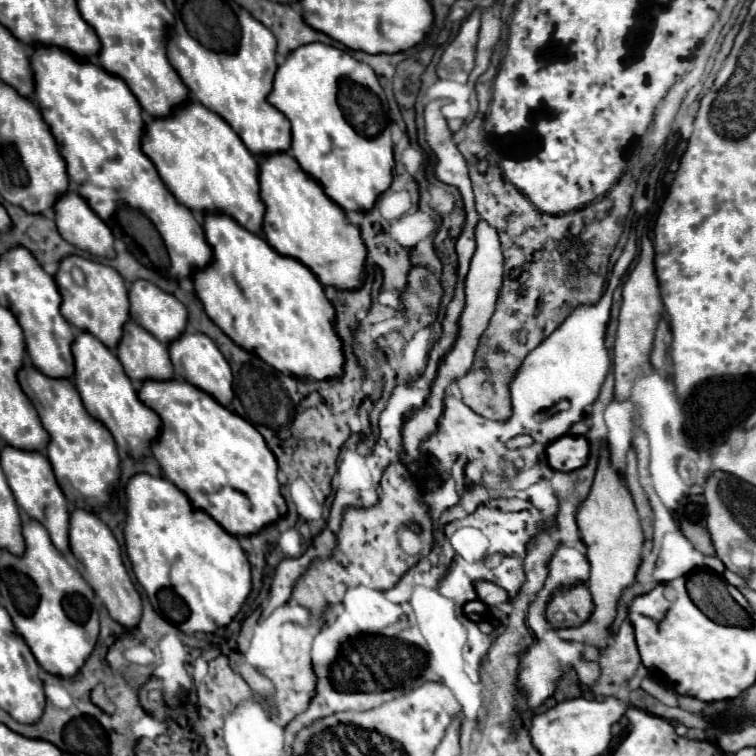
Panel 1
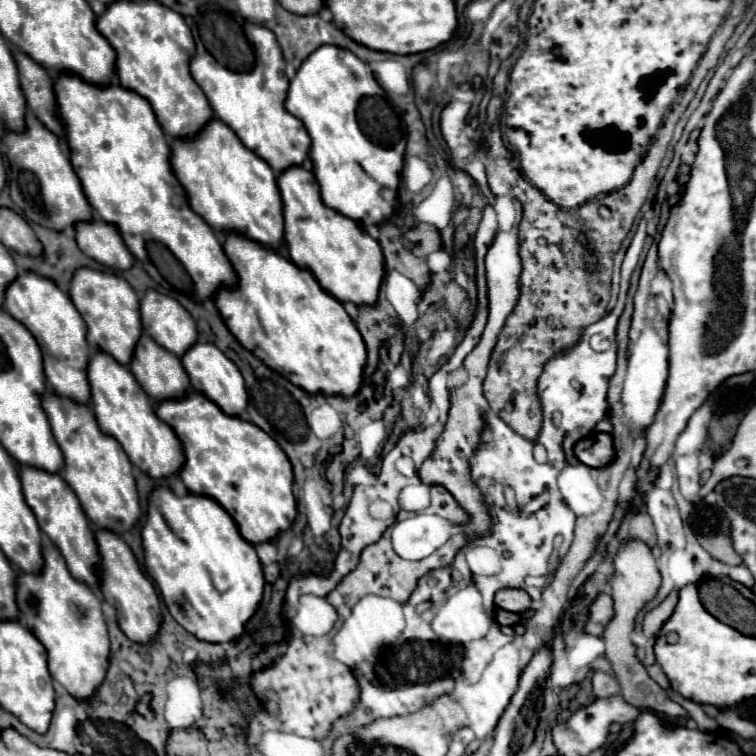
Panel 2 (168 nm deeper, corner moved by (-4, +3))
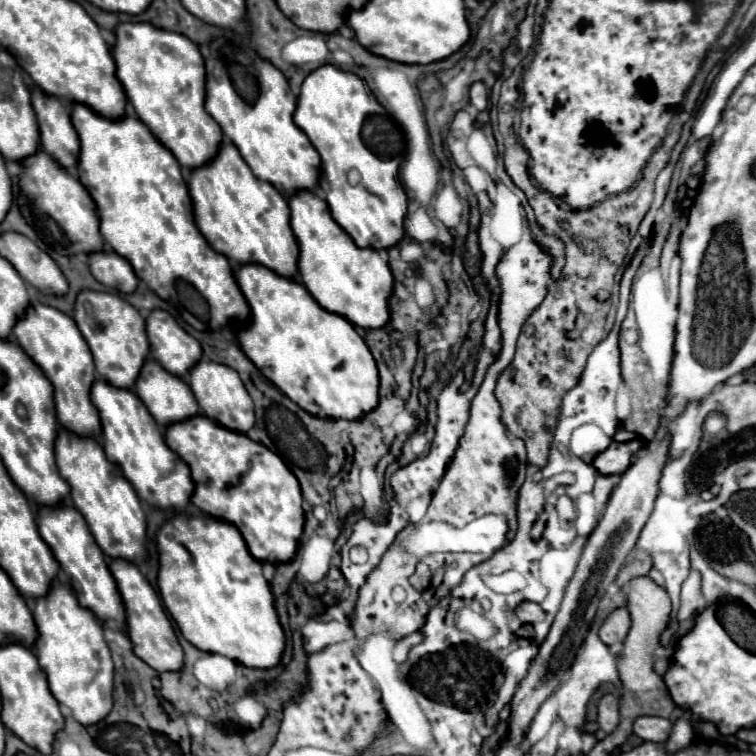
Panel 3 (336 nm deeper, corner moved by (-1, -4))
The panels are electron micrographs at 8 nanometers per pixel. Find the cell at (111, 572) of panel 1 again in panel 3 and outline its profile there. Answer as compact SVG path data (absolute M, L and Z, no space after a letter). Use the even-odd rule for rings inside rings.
M109 561L111 575L117 581L119 595L125 605L125 625L127 625L127 637L133 643L133 653L143 659L149 667L155 671L177 671L183 667L183 649L177 643L175 631L165 615L165 609L161 605L161 599L157 597L155 589L147 583L147 579L139 573L139 569L131 561Z

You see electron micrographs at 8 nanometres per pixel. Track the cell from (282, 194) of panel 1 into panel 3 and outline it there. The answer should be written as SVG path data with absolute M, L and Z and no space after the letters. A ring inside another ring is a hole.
M301 189L289 197L291 229L299 243L299 277L323 309L343 315L363 329L379 329L387 321L387 297L393 291L389 265L371 247L359 249L353 239L331 219L325 199L319 193Z

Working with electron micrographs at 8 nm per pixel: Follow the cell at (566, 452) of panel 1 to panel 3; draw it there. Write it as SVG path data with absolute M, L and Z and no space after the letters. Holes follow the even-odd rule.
M633 439L627 443L617 443L613 441L605 451L601 451L595 459L593 459L593 467L601 473L601 475L621 475L627 465L631 463L633 455L645 445L645 441L641 439Z

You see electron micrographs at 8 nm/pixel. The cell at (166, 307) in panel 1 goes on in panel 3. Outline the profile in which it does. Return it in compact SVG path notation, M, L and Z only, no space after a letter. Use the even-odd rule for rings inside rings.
M153 309L147 317L147 337L151 357L159 361L169 373L185 377L187 369L201 357L201 345L163 309Z

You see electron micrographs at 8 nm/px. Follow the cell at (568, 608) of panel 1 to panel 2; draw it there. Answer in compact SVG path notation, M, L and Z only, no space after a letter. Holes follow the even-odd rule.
M600 594L596 602L590 606L586 632L592 636L602 636L610 618L614 618L614 600L610 598L610 594Z

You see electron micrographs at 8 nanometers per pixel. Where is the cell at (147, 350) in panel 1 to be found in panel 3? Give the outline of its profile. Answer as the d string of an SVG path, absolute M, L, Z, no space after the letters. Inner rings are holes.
M153 359L143 363L135 381L135 393L161 425L171 425L199 413L199 405L195 405L195 397L191 397L187 383L165 371Z

